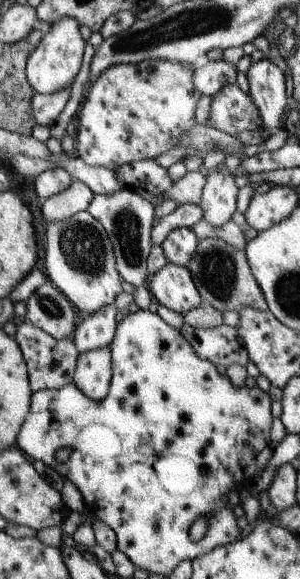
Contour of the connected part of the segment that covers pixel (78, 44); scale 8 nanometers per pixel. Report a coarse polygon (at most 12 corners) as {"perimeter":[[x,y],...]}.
{"perimeter":[[78,22],[49,25],[25,60],[36,94],[70,87],[86,44]]}

